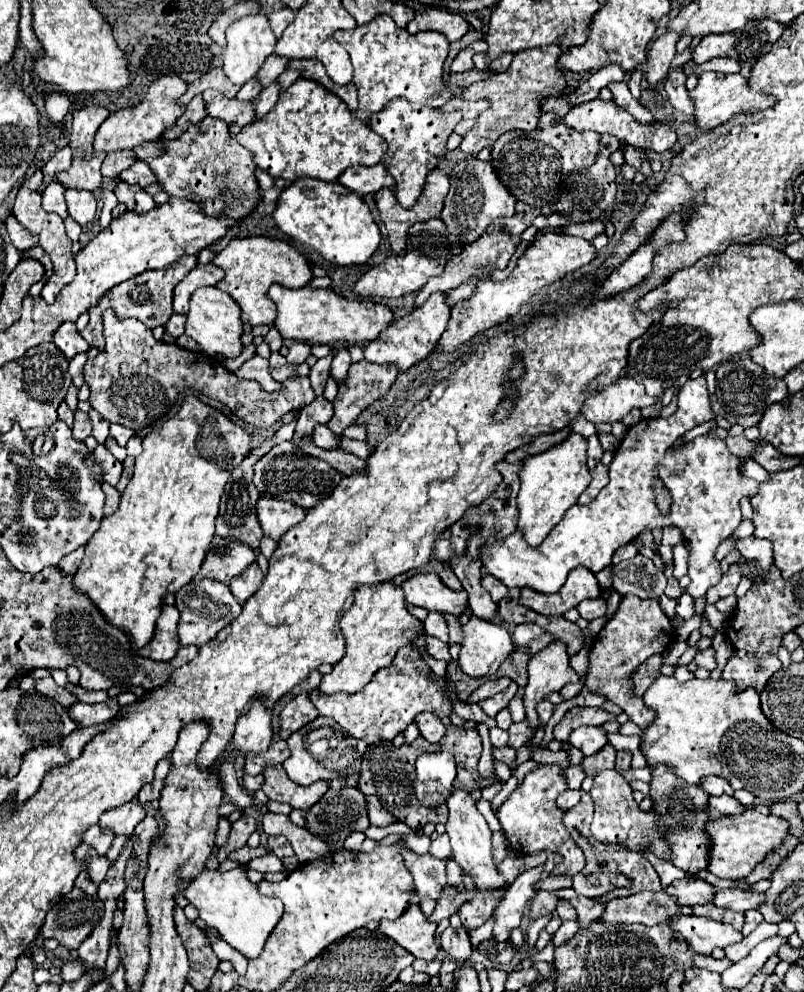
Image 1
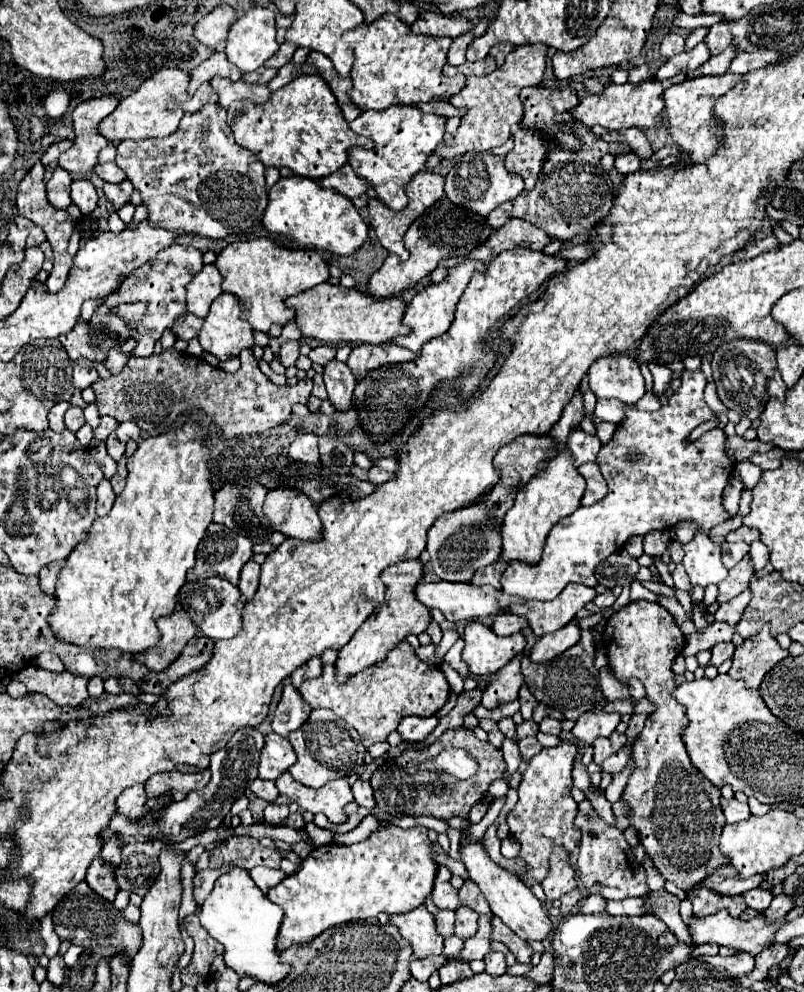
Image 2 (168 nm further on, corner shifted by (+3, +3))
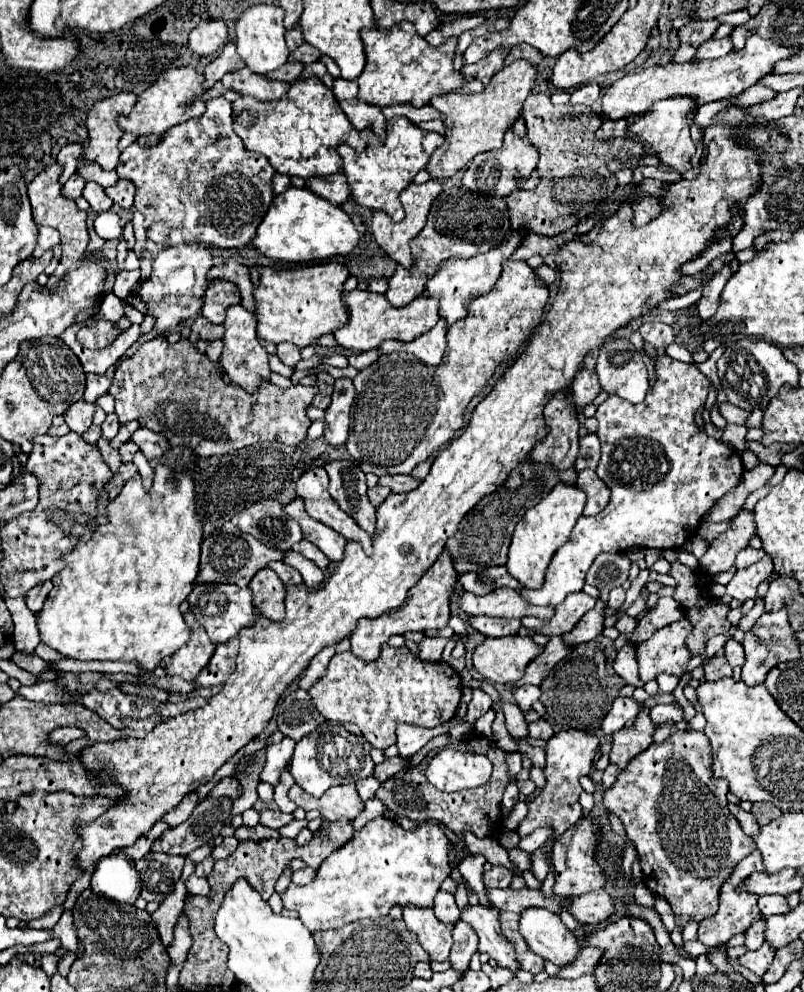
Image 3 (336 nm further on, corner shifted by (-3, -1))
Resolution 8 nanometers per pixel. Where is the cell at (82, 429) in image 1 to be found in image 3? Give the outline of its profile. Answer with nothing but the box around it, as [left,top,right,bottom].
[66,401,96,435]

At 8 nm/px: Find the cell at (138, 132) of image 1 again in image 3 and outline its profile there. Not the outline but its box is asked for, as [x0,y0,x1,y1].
[118,67,204,135]

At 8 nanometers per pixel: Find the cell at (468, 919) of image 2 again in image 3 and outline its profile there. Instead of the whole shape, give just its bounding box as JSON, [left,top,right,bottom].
[448,921,478,975]

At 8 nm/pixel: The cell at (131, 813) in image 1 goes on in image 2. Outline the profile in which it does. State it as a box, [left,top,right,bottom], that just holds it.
[116,785,148,819]

